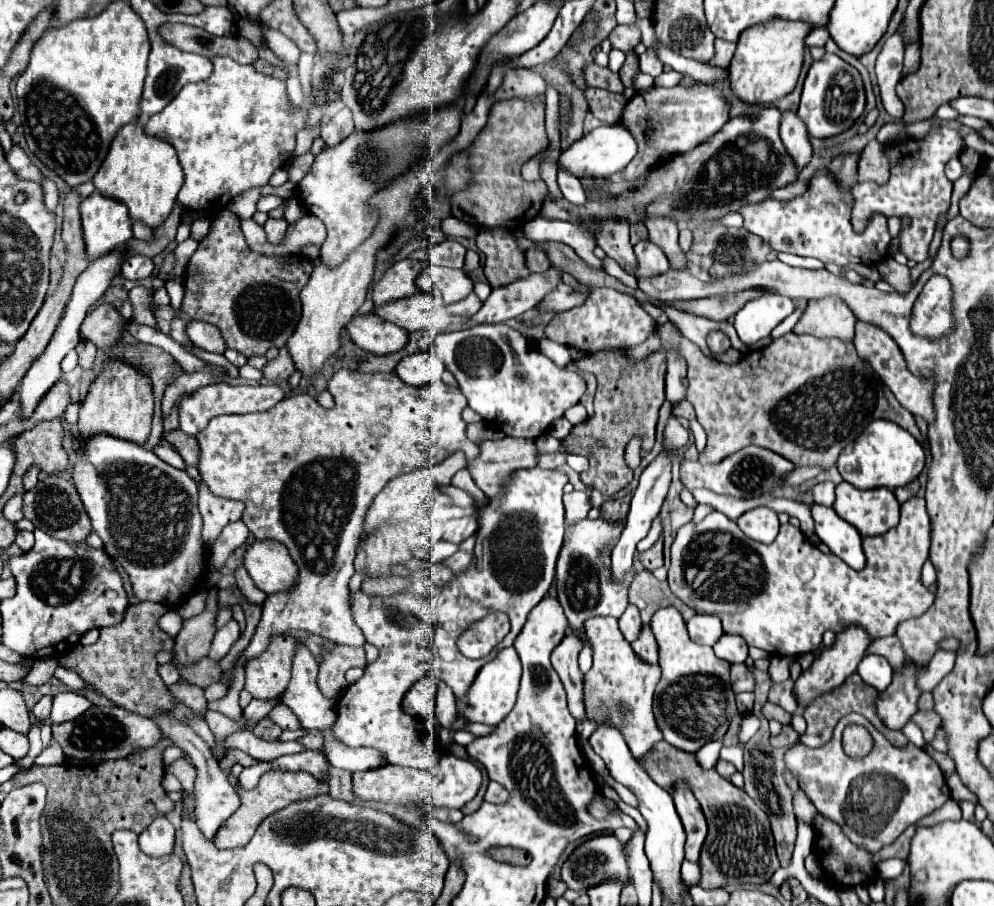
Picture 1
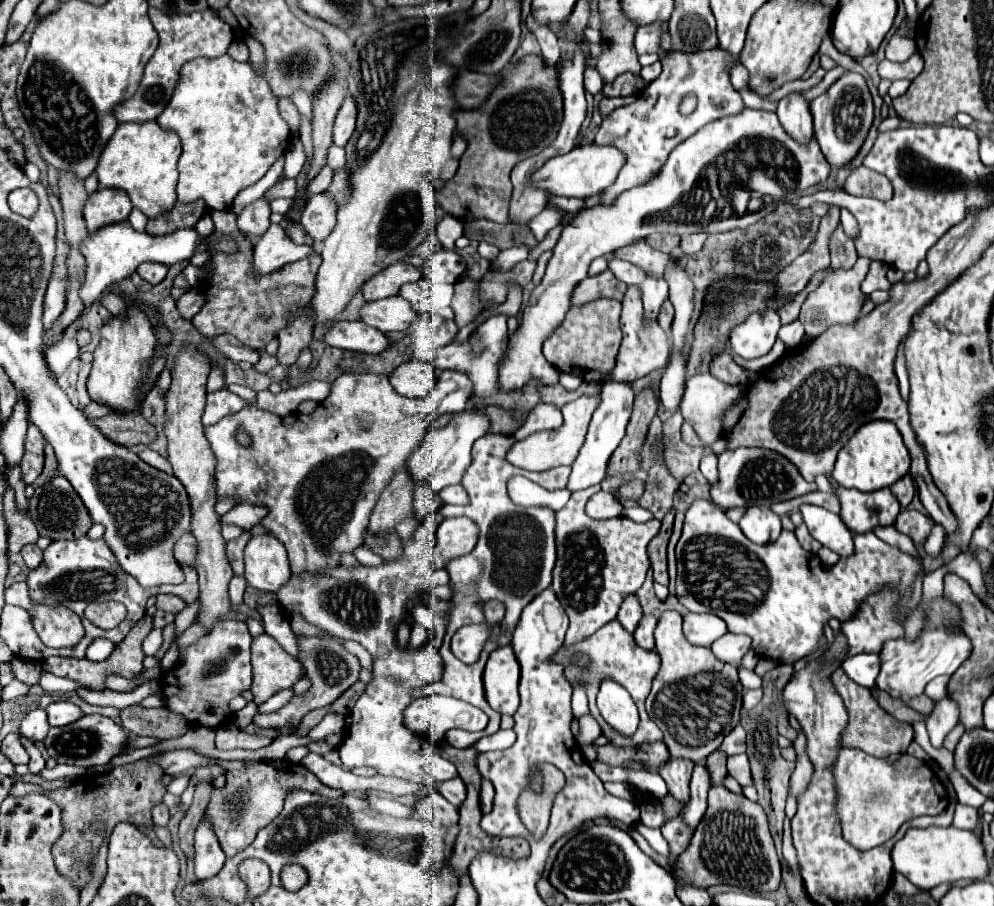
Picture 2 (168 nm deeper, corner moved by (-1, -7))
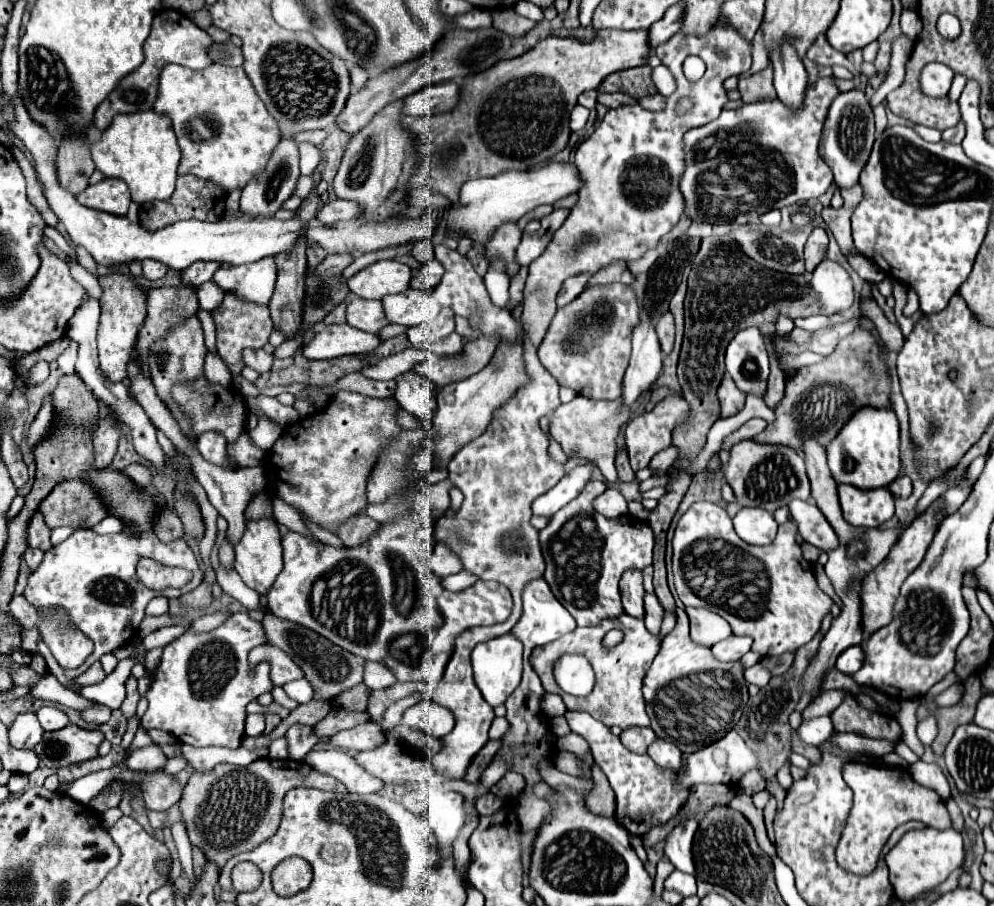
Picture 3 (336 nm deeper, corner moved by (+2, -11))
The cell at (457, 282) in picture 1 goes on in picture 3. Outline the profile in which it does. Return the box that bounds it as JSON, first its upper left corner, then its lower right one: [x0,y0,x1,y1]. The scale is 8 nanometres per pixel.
[381,289,441,327]

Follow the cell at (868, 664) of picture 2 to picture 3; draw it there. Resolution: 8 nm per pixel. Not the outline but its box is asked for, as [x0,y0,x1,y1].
[837,645,863,675]

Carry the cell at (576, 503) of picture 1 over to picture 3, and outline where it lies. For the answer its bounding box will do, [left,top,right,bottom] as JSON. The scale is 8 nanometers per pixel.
[595,489,627,517]

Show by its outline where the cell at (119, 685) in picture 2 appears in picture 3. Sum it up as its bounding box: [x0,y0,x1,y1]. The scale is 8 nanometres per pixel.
[77,661,105,685]

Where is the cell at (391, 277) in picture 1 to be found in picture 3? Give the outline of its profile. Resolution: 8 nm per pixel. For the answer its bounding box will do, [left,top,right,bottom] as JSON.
[347,259,411,299]

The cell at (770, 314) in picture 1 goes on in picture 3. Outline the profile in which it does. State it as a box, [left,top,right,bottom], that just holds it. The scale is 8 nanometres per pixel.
[725,327,769,397]

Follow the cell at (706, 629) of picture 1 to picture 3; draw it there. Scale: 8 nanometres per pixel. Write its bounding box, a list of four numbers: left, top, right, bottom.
[687,607,731,647]

